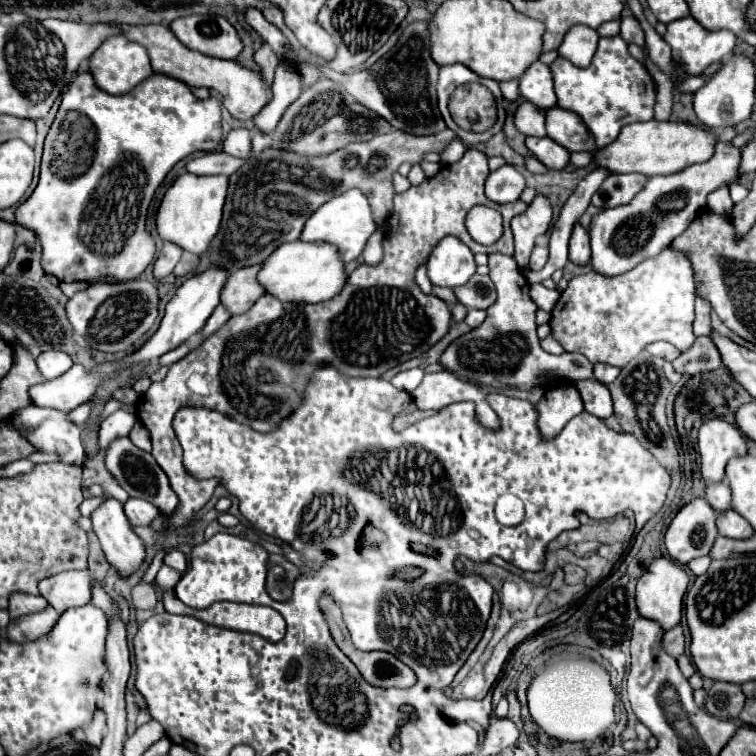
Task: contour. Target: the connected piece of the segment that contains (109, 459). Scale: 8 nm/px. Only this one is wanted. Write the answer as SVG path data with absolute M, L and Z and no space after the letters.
M122 437L122 439L116 439L110 443L110 447L106 449L106 467L130 497L140 497L140 499L150 501L162 515L170 515L174 511L174 507L178 505L178 497L170 489L168 477L162 473L156 459L150 453L136 449L136 445L132 445L132 441L128 437Z

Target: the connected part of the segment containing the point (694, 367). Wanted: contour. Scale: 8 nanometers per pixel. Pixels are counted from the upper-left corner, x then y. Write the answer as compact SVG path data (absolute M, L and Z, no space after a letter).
M706 335L706 337L696 337L692 349L686 351L684 355L680 355L672 363L678 373L696 375L696 373L708 373L708 371L720 369L722 357L720 357L720 351L716 349L712 337Z

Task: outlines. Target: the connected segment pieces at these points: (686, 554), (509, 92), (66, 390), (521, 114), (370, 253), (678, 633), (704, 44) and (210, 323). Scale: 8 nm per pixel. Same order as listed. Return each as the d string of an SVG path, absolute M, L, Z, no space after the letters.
M692 499L678 511L666 531L668 555L686 565L696 557L708 555L716 535L716 511L706 499Z
M504 81L504 83L500 83L500 89L508 101L516 101L520 95L518 93L518 81Z
M106 363L106 365L100 365L100 369L96 369L94 373L86 373L82 365L74 365L62 377L56 377L40 385L32 385L32 389L28 391L28 397L38 407L72 411L78 405L86 403L94 393L96 385L104 377L112 377L116 373L116 367L118 367L116 363Z
M522 101L516 109L516 115L514 115L514 125L520 133L524 135L546 135L546 129L544 129L544 111L540 111L536 105L528 103L528 101Z
M376 229L376 233L372 233L372 237L368 239L366 249L362 253L366 263L378 263L382 259L382 237L384 237L382 229Z
M676 625L674 629L666 631L664 637L662 637L662 645L664 645L664 651L672 657L680 657L684 653L684 635L682 635L682 627Z
M694 17L668 23L664 41L672 47L672 59L686 75L700 75L708 65L728 57L736 45L730 31L706 31Z
M218 305L218 307L214 309L214 313L208 317L206 327L204 327L200 333L196 333L196 337L192 337L188 343L190 343L190 345L194 345L194 343L198 345L202 339L206 339L208 335L216 333L216 331L218 331L218 329L220 329L220 327L222 327L222 325L224 325L228 319L230 319L230 313L228 313L228 311L226 311L222 305Z

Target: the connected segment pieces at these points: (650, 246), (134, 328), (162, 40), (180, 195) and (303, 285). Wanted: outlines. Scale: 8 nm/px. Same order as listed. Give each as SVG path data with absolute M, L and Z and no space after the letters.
M718 141L714 147L714 155L708 161L690 165L688 169L672 175L652 177L648 179L648 185L644 185L644 189L630 203L610 207L594 215L588 225L592 245L592 271L614 277L630 271L640 261L660 253L662 247L682 235L688 225L698 217L698 213L706 207L708 193L736 179L738 165L740 149L730 143Z
M126 281L116 285L90 285L78 291L66 303L66 317L74 331L92 345L92 349L120 353L128 351L152 327L158 315L158 293L150 281Z
M112 25L116 29L120 29L120 33L126 39L132 39L136 43L140 43L142 47L146 47L148 57L150 57L150 65L156 73L174 77L184 81L190 87L208 87L208 89L216 89L222 95L222 103L224 107L230 111L230 115L238 121L246 121L252 119L254 115L260 113L260 109L270 101L270 93L266 91L260 73L250 71L242 65L238 65L236 61L224 61L224 59L212 59L208 55L190 51L186 45L182 45L174 33L170 31L170 27L164 25Z
M192 173L180 175L174 181L174 185L166 191L156 215L156 229L160 239L174 241L174 245L180 245L180 249L194 255L206 253L212 237L220 229L226 189L228 189L226 175L210 175L210 177L192 175Z
M284 243L272 257L262 263L258 273L260 285L264 285L266 293L280 301L296 301L296 303L322 303L338 295L346 283L344 263L338 257L338 251L330 243Z

